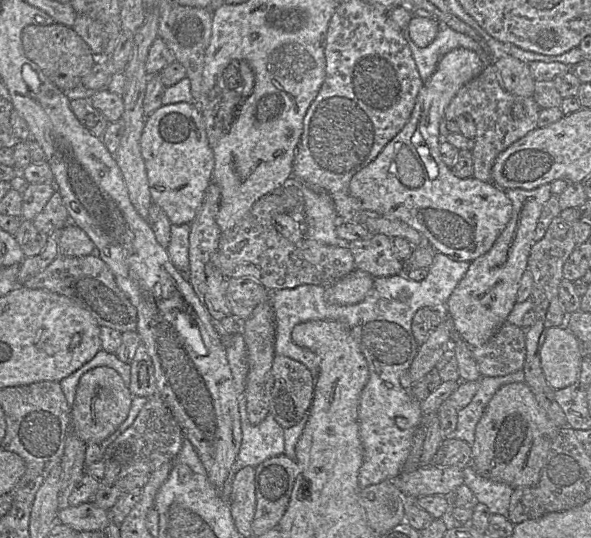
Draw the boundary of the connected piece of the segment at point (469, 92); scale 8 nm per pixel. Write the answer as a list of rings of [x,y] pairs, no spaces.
[[[493,62],[457,92],[445,109],[445,119],[456,120],[464,113],[472,116],[476,125],[472,144],[473,177],[483,182],[492,182],[492,168],[496,158],[514,142],[538,128],[540,109],[533,97],[514,95],[503,89]]]

